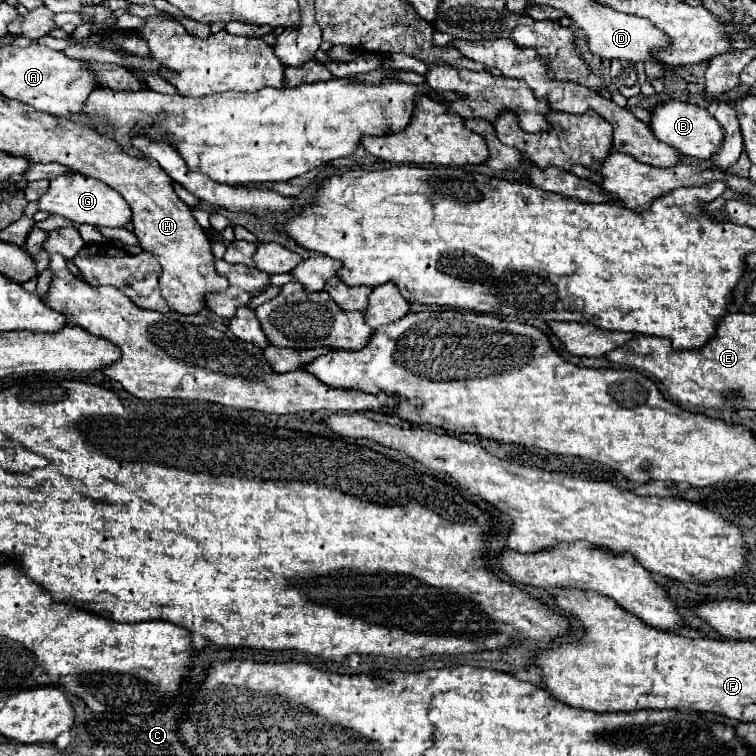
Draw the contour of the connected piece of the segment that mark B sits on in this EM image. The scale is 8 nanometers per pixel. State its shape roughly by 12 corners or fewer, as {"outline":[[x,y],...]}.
{"outline":[[668,101],[652,131],[702,161],[720,149],[722,127],[706,107]]}

